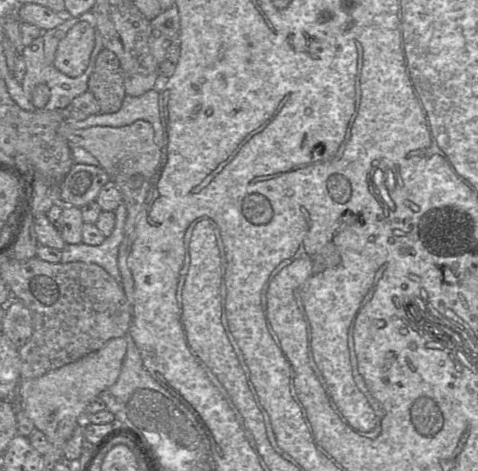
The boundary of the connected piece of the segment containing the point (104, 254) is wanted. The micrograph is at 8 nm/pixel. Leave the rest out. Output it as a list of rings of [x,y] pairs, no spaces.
[[[122,202],[115,210],[115,227],[110,236],[100,245],[91,246],[82,243],[65,244],[62,250],[61,263],[84,262],[93,263],[102,267],[119,284],[122,284],[118,268],[118,251],[124,236],[124,225],[127,209]]]

